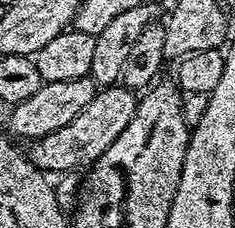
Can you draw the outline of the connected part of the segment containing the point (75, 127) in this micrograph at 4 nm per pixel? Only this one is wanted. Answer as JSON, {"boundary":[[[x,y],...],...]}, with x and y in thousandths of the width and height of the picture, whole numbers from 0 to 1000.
{"boundary":[[[485,368],[434,382],[409,399],[396,447],[379,447],[362,478],[345,482],[328,518],[311,518],[281,553],[226,570],[174,610],[145,618],[132,667],[119,662],[119,697],[145,711],[166,741],[230,763],[285,763],[323,750],[328,728],[374,732],[404,715],[498,614],[532,557],[549,544],[566,500],[579,496],[587,425],[579,408],[519,368]]]}

